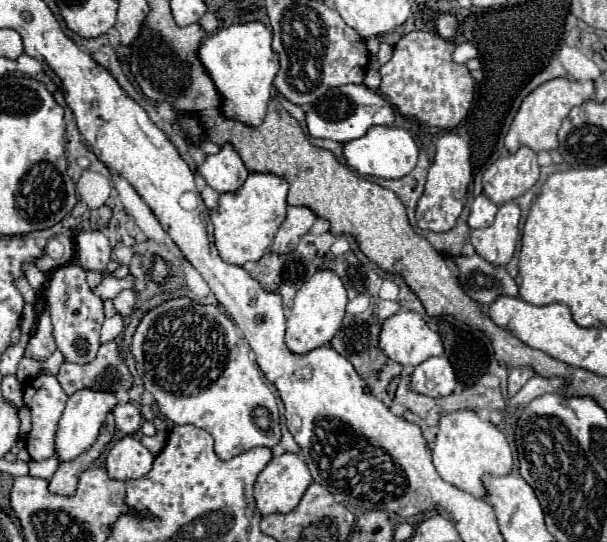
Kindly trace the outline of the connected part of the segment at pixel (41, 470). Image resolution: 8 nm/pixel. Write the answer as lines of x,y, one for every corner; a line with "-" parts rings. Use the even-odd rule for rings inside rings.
57,454
51,456
51,458
47,458
47,460
41,460
41,462
33,462
33,460
31,460
31,462
29,462
29,474
49,480
49,478
55,474
57,466
59,466
59,456
57,456

